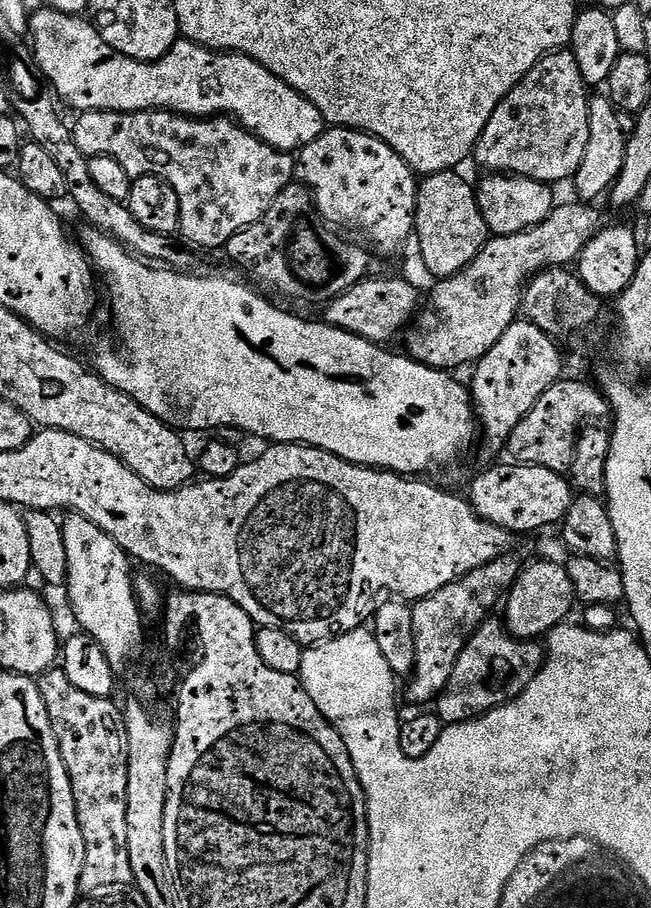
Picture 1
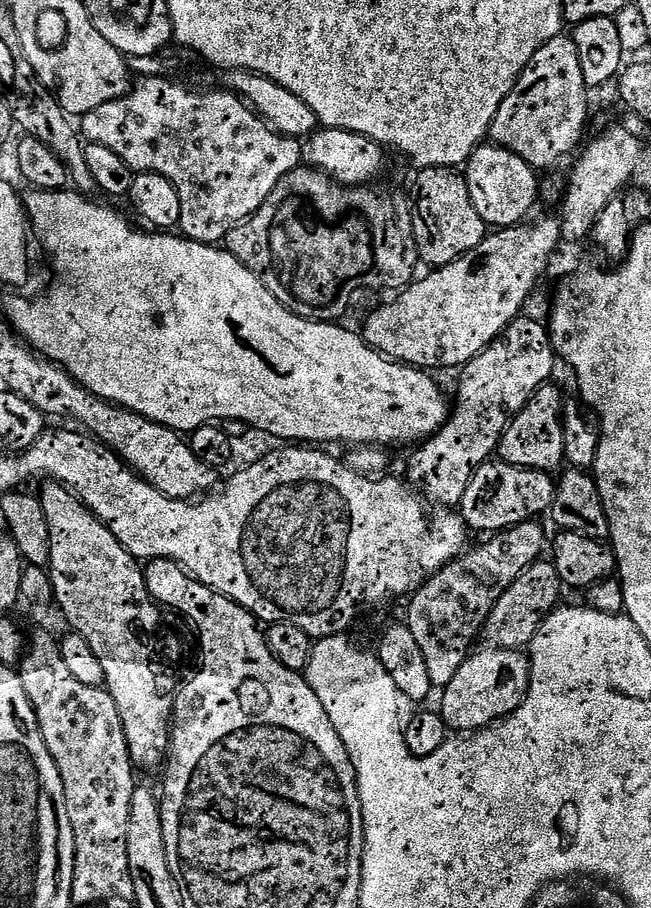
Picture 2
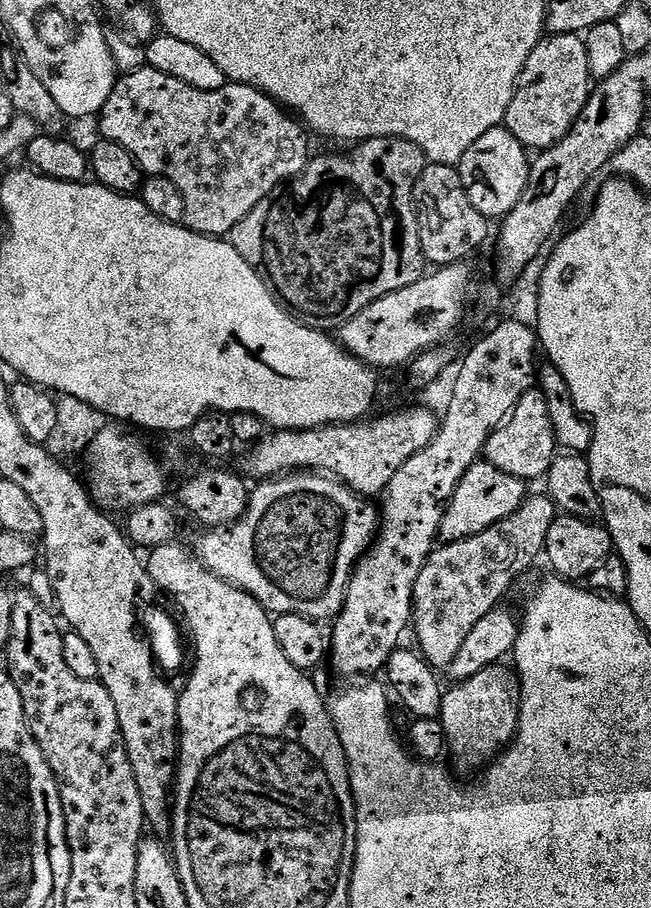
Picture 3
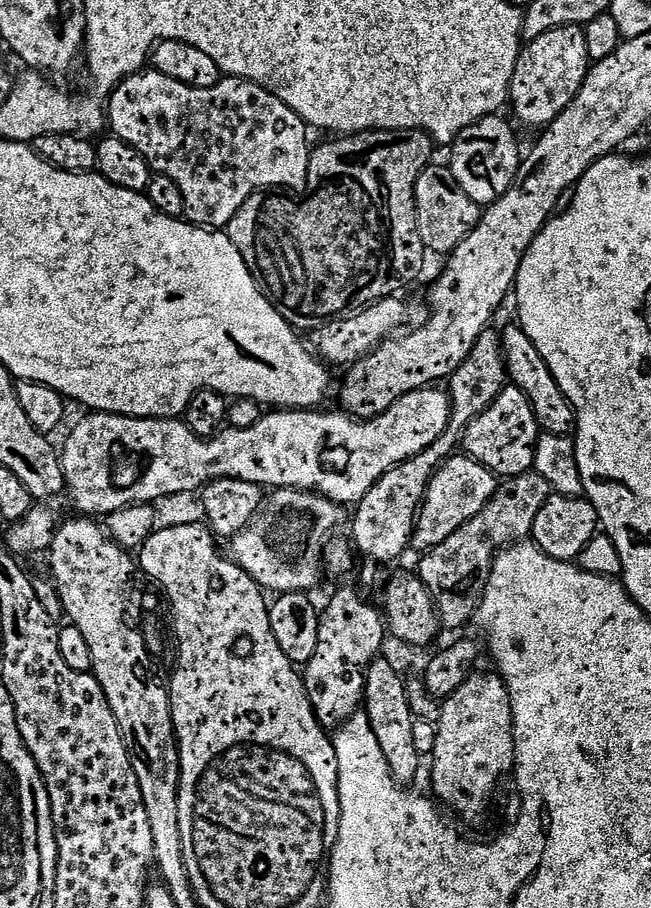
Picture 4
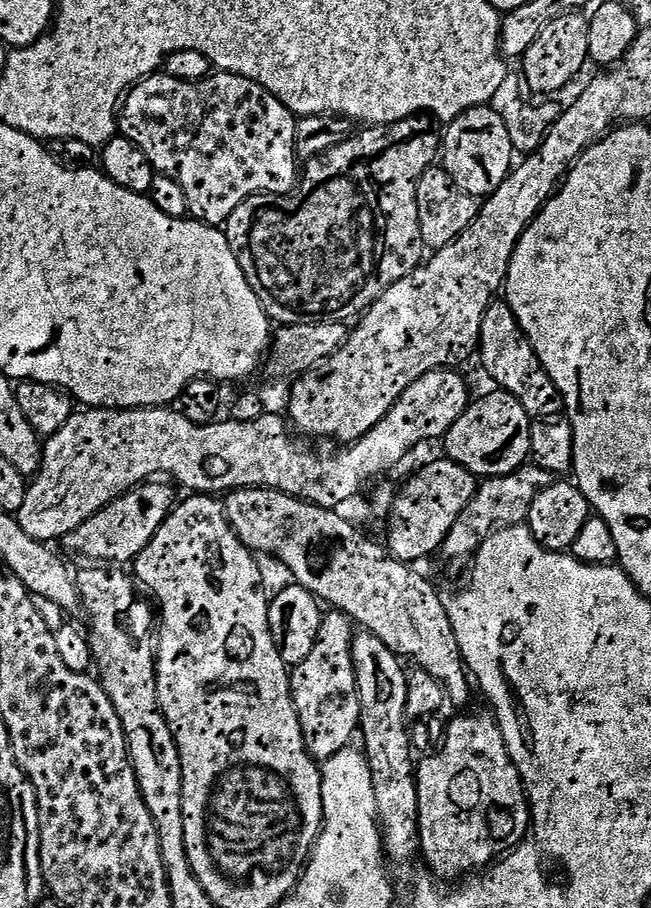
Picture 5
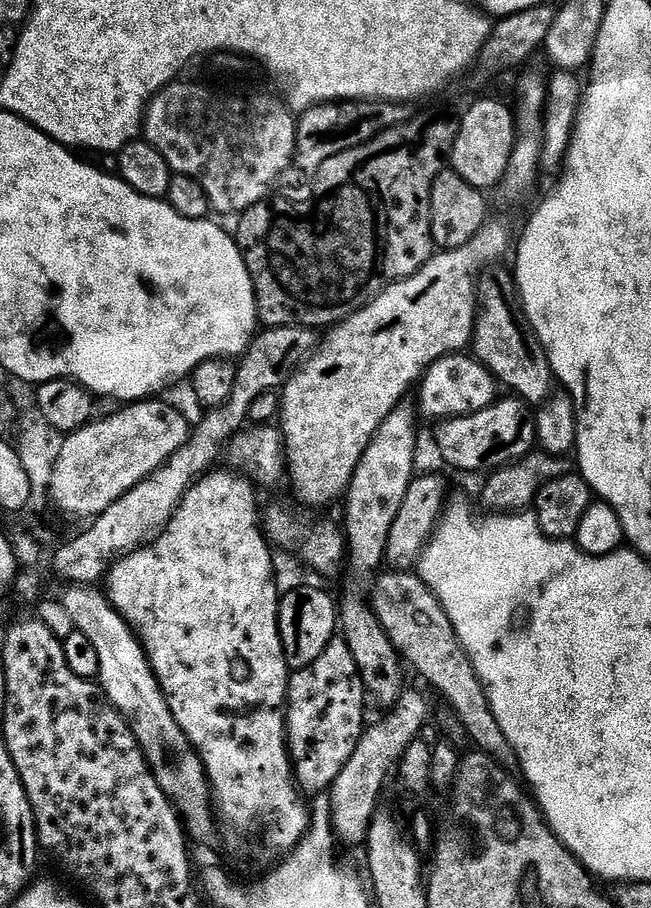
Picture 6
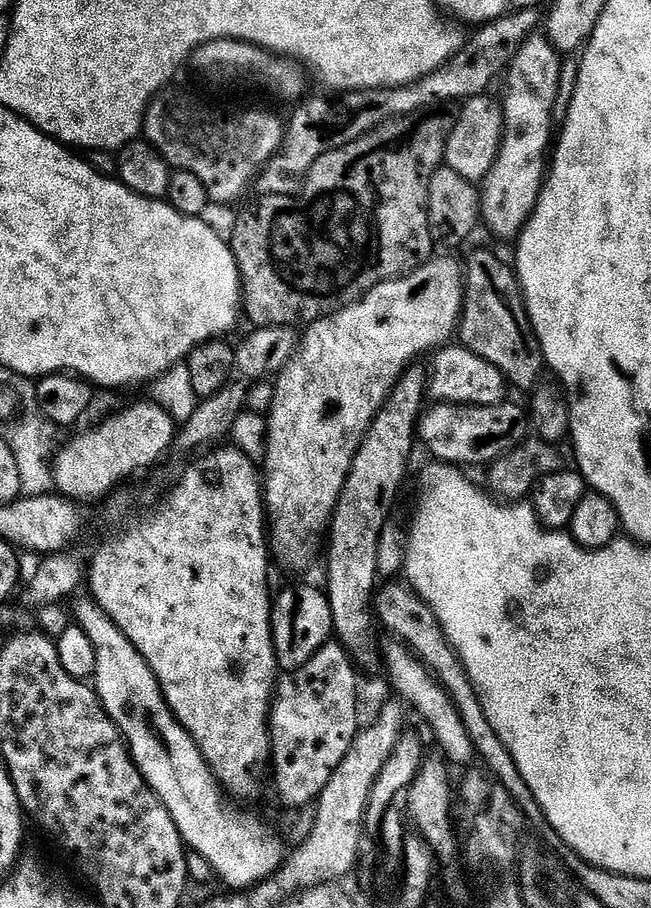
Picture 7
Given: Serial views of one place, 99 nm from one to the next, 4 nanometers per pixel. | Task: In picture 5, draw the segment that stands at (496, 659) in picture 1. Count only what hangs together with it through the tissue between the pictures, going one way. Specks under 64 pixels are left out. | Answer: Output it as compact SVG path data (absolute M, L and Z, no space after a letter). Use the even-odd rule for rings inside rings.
M491 711L488 712L460 716L457 720L449 719L444 746L425 755L416 765L420 851L422 860L432 867L431 875L437 881L459 881L461 878L471 877L487 869L497 858L507 856L518 844L516 812L527 813L530 808L524 780L510 758L508 747L504 745L501 721Z

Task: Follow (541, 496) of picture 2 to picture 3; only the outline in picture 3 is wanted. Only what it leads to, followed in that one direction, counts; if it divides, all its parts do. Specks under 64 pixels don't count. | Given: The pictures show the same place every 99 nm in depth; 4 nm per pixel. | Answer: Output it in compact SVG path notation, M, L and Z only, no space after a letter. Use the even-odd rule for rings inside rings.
M477 462L470 466L448 500L448 509L440 523L439 539L444 544L453 544L474 534L482 534L482 530L490 530L490 526L510 518L510 514L524 504L530 492L528 488L525 481L514 478L514 474L502 474L502 470L493 464Z

